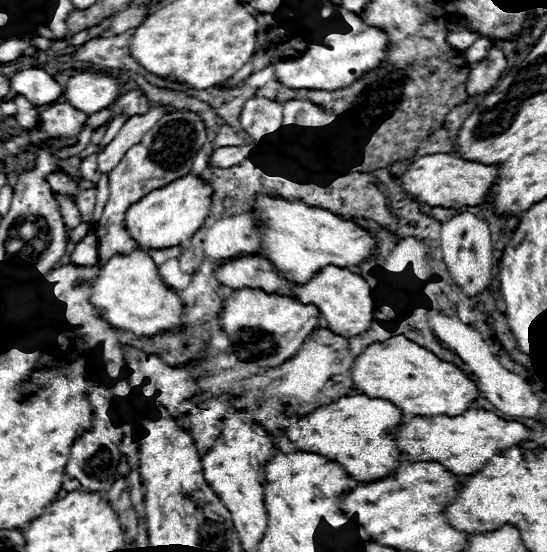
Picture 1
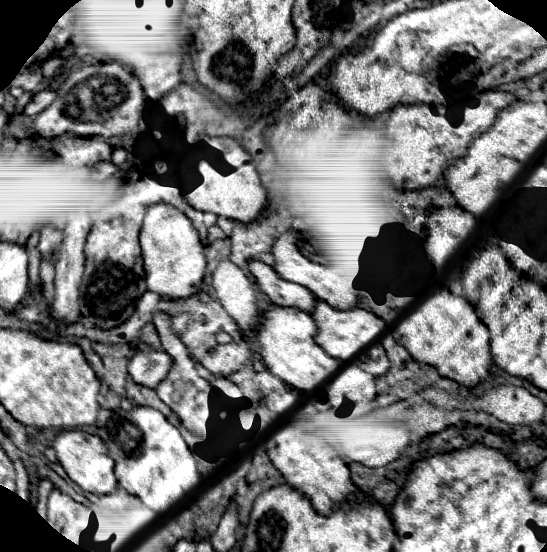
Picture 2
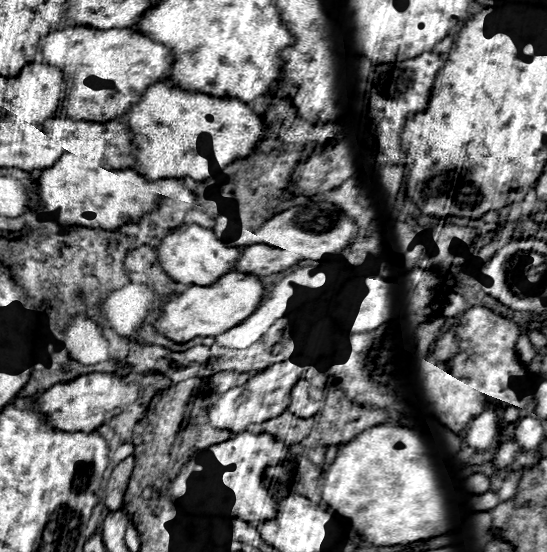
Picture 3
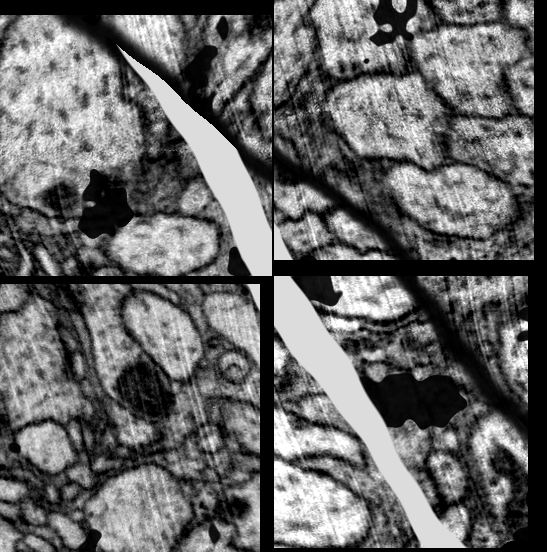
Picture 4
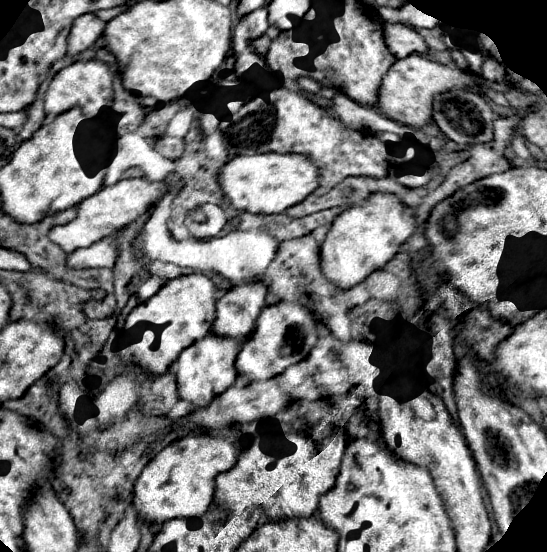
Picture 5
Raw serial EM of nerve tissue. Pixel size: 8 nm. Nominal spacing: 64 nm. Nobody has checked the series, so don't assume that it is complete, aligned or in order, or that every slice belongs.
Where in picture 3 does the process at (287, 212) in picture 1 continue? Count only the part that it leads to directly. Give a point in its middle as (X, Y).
(203, 312)

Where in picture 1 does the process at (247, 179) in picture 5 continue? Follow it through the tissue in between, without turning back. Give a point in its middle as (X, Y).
(171, 213)

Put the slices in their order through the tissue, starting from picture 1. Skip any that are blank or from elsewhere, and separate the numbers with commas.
1, 2, 3, 4, 5

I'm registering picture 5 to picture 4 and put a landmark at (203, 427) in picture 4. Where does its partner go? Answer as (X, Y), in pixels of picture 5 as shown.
(184, 158)

